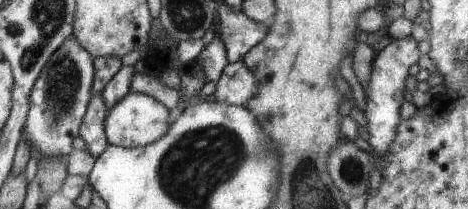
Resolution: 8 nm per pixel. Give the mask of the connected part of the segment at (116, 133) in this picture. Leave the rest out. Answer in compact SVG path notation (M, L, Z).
M128 92L118 103L114 103L104 117L104 135L107 143L123 148L142 147L166 133L168 108L149 95Z

